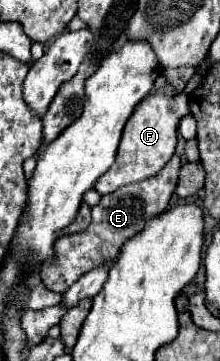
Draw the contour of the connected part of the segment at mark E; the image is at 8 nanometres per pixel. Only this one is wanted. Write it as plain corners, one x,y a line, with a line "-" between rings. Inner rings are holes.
174,155
170,159
170,163
166,163
166,167
162,167
162,171
158,175
154,175
142,183
132,183
132,185
120,187
118,191
114,191
110,195
104,195
100,199
100,205
92,207
92,223
84,233
62,235
58,239
58,243
54,245
56,255
58,255
58,263
50,263
50,267
42,267
42,271
40,271
42,283
52,291
64,293
84,273
98,267
102,261
118,257
122,245
128,239
136,237
152,217
158,217
160,213
166,211
168,201
170,201
170,197
176,189
176,183
178,183
180,167
182,167
180,157

